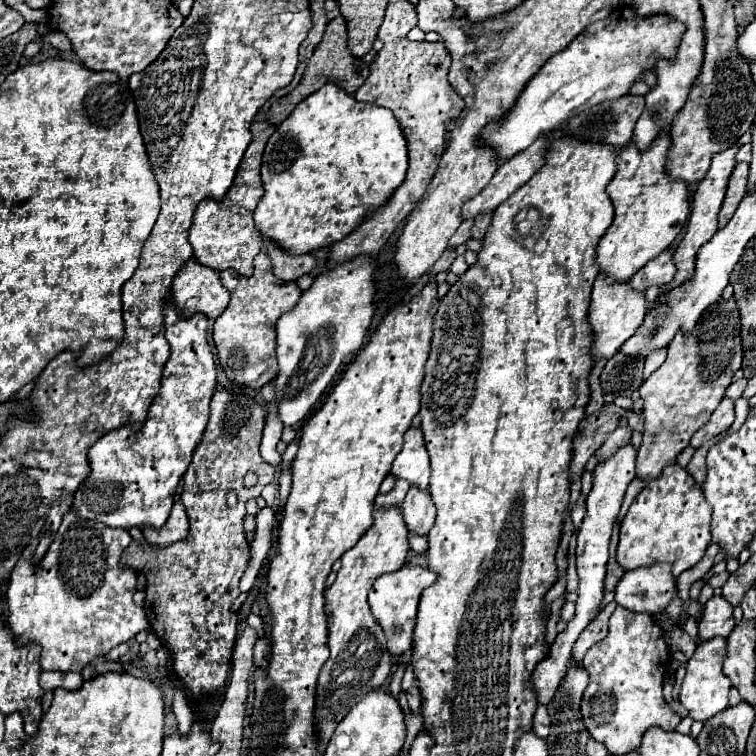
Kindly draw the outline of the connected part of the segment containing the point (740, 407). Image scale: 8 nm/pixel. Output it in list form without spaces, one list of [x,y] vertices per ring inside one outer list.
[[[743,396],[735,402],[736,420],[732,426],[724,432],[725,436],[729,436],[739,430],[748,416],[749,408],[750,406],[748,404],[748,401]]]

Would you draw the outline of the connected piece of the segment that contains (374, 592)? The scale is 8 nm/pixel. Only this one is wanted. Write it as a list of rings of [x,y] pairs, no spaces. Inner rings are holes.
[[[403,566],[401,570],[383,574],[375,580],[375,584],[369,592],[369,604],[371,604],[375,618],[381,622],[381,626],[385,630],[387,648],[391,654],[405,654],[407,650],[411,650],[419,596],[435,580],[437,580],[437,574],[431,572],[429,568],[423,568],[423,566]]]

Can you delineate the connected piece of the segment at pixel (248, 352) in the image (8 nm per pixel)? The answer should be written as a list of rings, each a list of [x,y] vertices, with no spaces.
[[[265,252],[257,254],[255,272],[251,278],[245,278],[233,270],[223,270],[219,276],[221,284],[231,294],[229,306],[213,324],[213,342],[217,348],[219,364],[231,382],[259,390],[271,382],[273,376],[277,376],[275,324],[281,314],[297,306],[303,290],[297,286],[297,282],[279,282]]]

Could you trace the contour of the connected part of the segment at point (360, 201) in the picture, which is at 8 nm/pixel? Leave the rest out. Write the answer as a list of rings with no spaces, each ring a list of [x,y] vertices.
[[[325,84],[307,96],[291,116],[277,126],[263,152],[261,178],[265,194],[255,208],[255,224],[263,238],[277,242],[291,254],[339,242],[373,210],[385,204],[407,172],[407,140],[401,122],[389,108],[357,102],[337,84]]]

